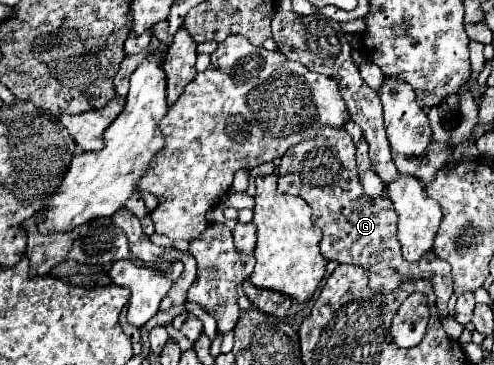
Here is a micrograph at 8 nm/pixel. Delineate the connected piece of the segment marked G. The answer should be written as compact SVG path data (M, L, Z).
M321 129L317 137L295 145L285 153L279 165L279 193L297 195L313 209L313 223L323 229L321 253L339 263L353 263L369 269L373 291L395 291L403 279L429 279L437 295L437 309L443 315L453 293L451 269L433 251L421 261L409 263L401 257L397 241L397 213L387 197L371 199L363 193L357 167L355 143L345 129Z

